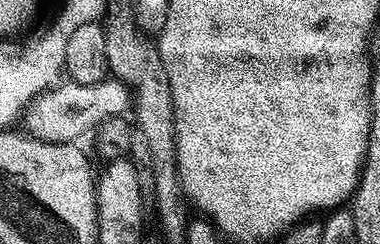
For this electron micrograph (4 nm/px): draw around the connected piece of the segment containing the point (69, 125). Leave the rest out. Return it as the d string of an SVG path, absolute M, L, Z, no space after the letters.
M110 76L104 82L80 84L73 80L63 81L36 98L28 112L29 133L45 142L77 143L81 134L93 131L108 118L121 118L132 110L132 90L124 82Z

